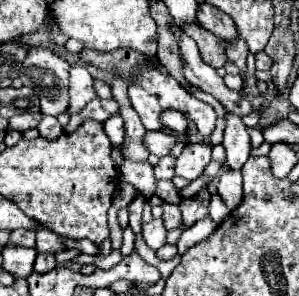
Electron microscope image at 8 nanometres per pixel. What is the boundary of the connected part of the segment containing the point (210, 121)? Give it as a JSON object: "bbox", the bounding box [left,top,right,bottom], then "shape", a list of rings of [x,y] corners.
{"bbox":[128,68,216,138],"shape":[[[140,68],[140,72],[130,78],[128,82],[128,100],[132,104],[132,108],[138,112],[142,124],[146,126],[146,130],[164,130],[166,126],[160,122],[160,114],[164,110],[178,110],[182,114],[186,114],[188,120],[194,122],[196,130],[208,138],[214,130],[214,124],[216,124],[216,112],[210,104],[190,96],[184,88],[176,86],[176,82],[172,82],[172,78],[168,78],[168,72],[162,72],[162,70],[156,70],[156,68]]]}

